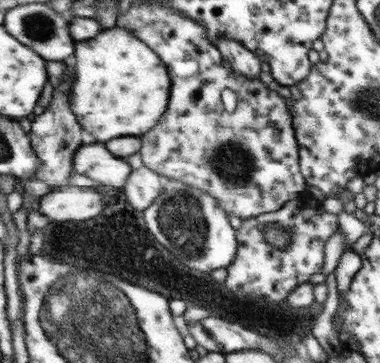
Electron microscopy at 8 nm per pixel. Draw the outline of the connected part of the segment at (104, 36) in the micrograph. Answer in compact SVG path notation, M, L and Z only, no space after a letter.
M114 27L106 29L99 37L77 41L77 81L73 89L73 107L83 123L85 131L93 133L99 143L109 143L125 135L143 135L157 127L157 121L165 115L171 99L171 73L161 57L143 43L139 36L129 29Z

